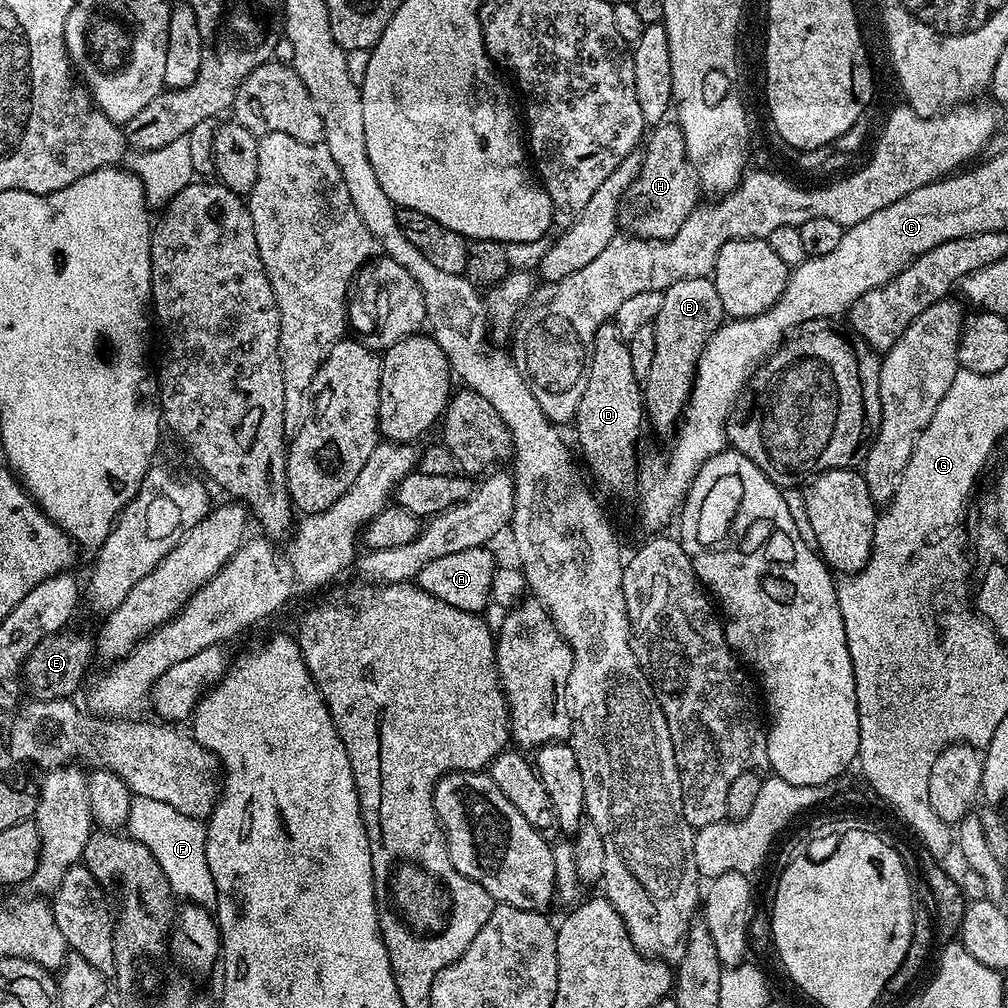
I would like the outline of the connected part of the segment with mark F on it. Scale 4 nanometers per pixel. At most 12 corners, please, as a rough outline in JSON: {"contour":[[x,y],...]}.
{"contour":[[136,796],[126,828],[177,897],[215,905],[201,821]]}

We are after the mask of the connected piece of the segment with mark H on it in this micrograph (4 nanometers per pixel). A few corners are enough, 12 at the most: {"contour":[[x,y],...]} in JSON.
{"contour":[[679,123],[647,133],[631,235],[670,239],[698,206]]}

